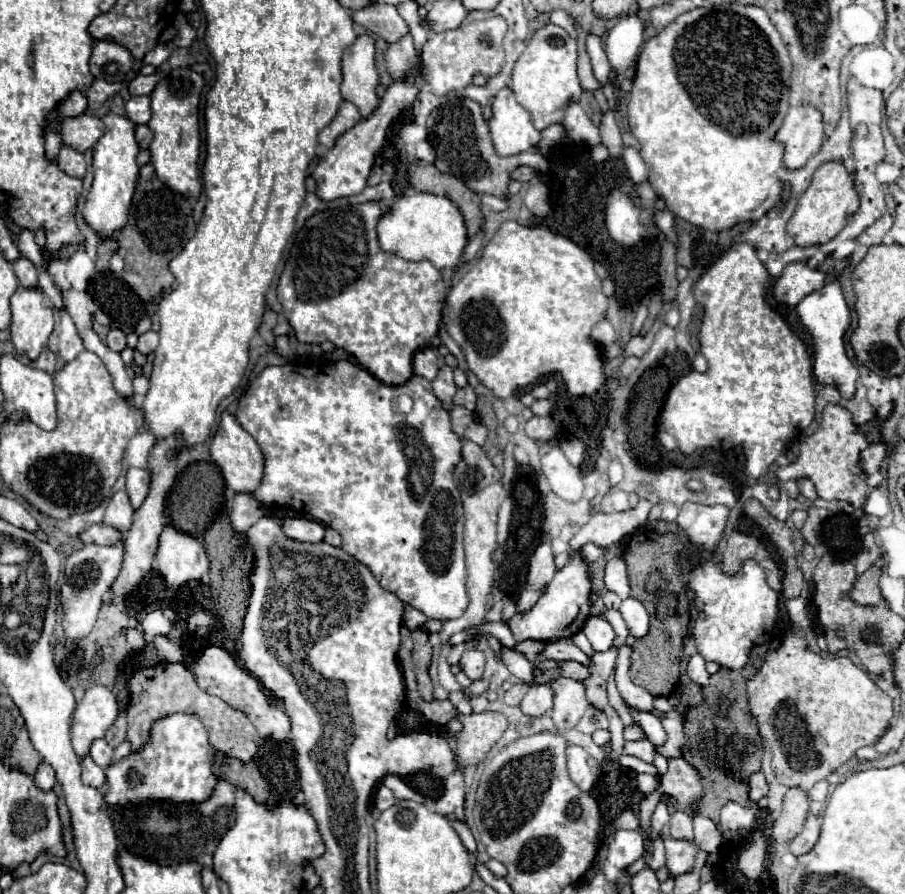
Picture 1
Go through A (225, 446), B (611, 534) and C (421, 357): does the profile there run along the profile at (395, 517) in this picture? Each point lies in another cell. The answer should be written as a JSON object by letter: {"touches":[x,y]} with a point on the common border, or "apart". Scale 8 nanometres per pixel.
{"A":{"touches":[258,445]},"B":"apart","C":{"touches":[422,377]}}

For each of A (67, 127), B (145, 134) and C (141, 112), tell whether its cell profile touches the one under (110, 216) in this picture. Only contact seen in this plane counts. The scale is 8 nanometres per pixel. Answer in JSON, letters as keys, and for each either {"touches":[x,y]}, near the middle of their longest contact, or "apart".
{"A":{"touches":[102,134]},"B":{"touches":[135,139]},"C":{"touches":[130,120]}}

